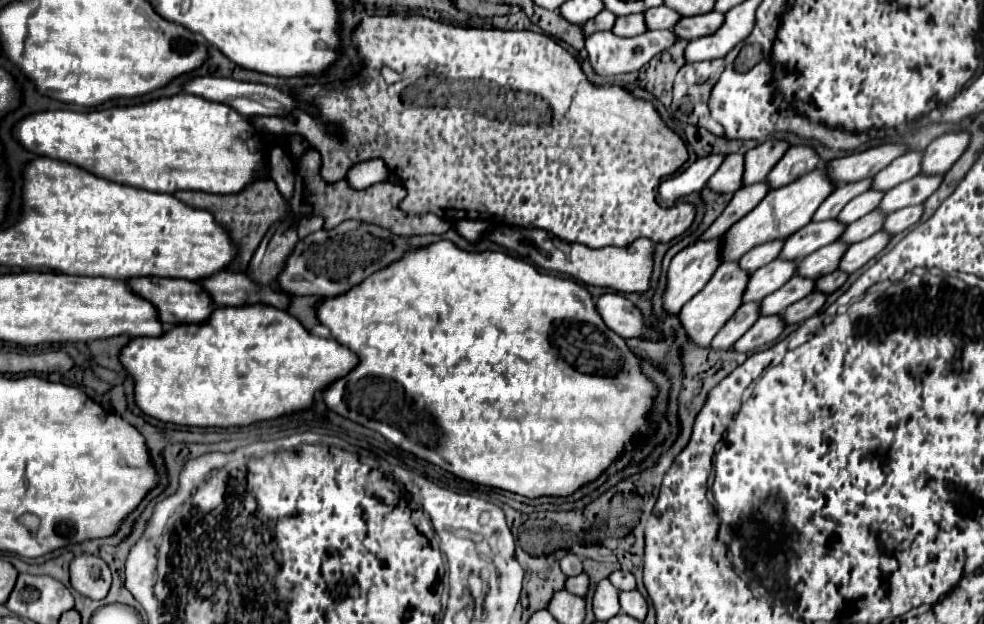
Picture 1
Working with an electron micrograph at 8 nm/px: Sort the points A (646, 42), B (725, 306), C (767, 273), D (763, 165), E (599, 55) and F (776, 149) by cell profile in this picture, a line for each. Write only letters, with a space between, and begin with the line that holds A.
A E
B
C
D F

